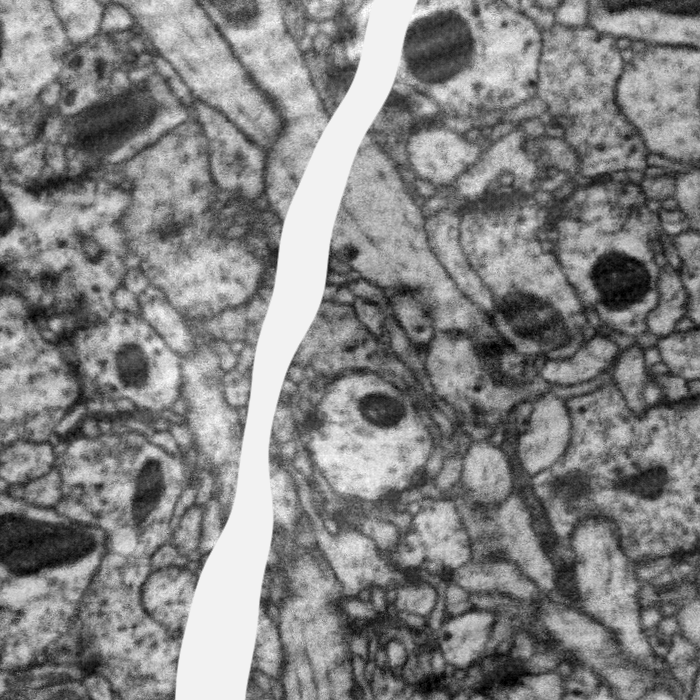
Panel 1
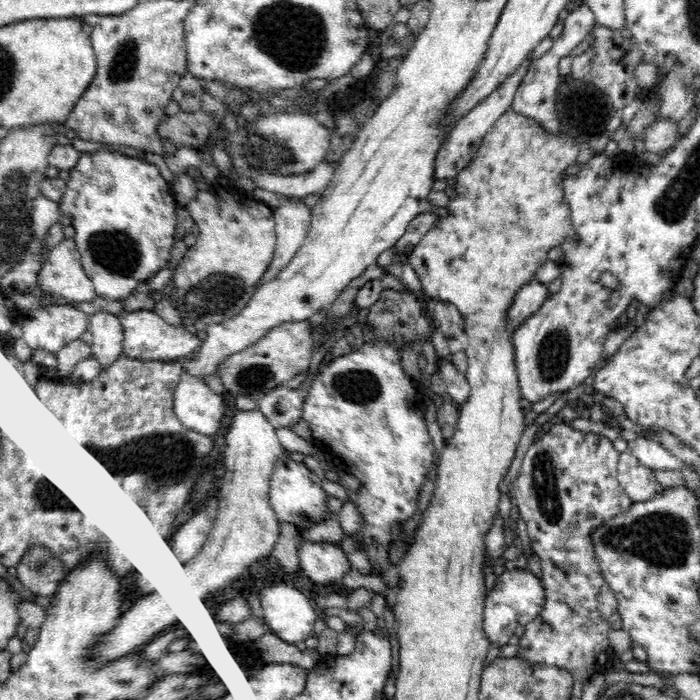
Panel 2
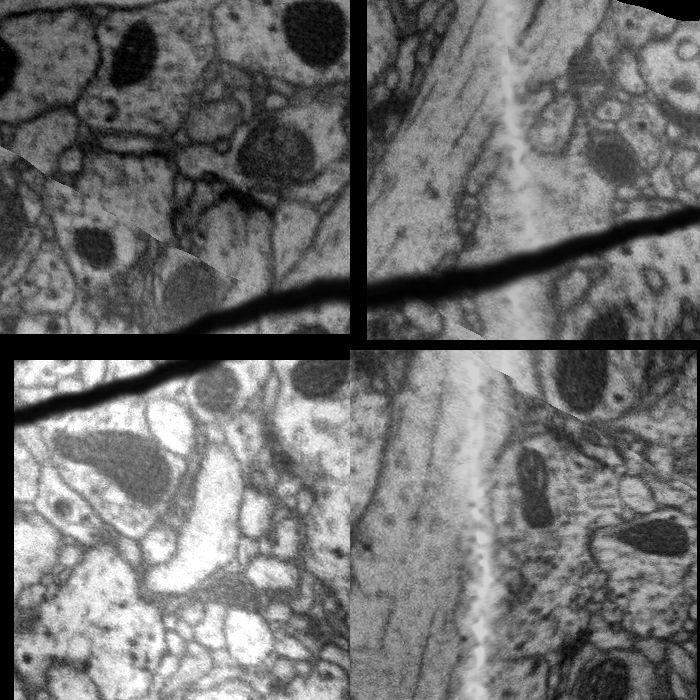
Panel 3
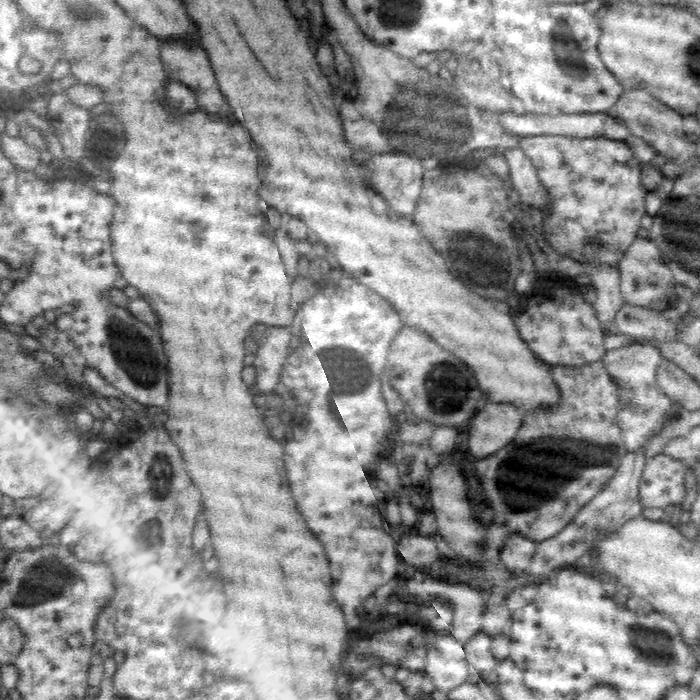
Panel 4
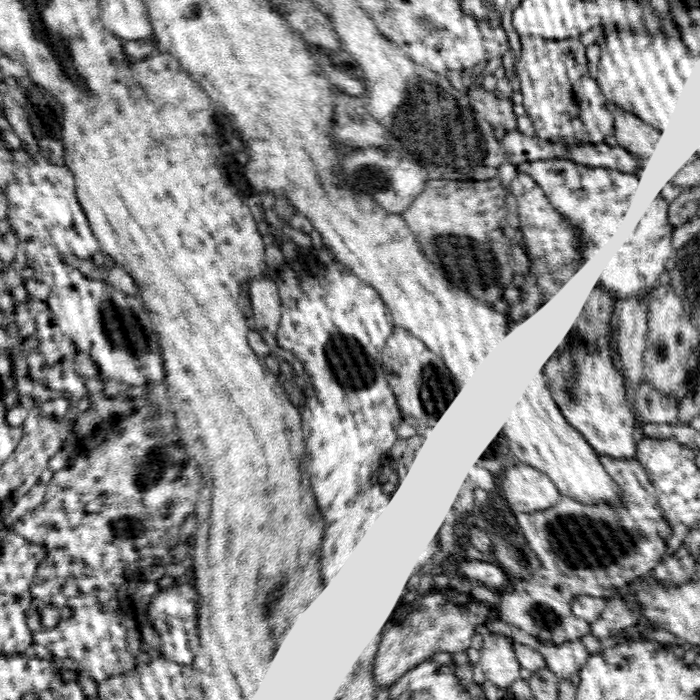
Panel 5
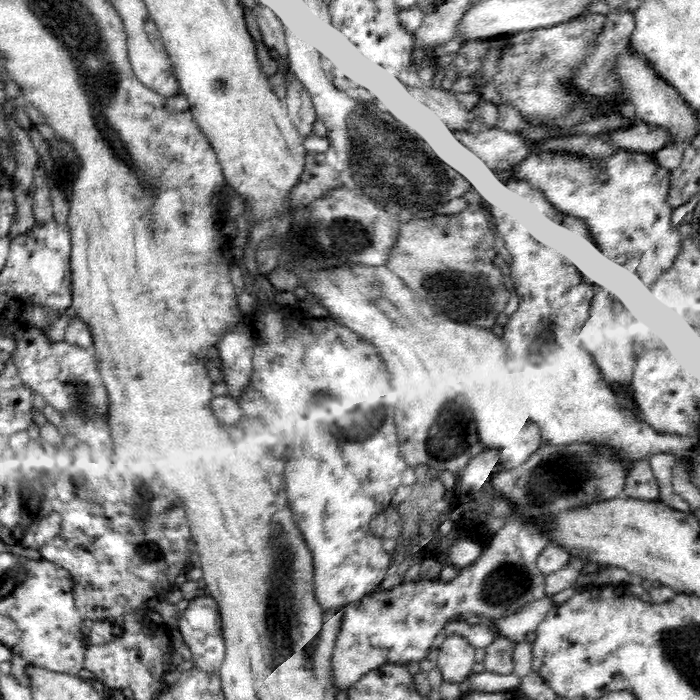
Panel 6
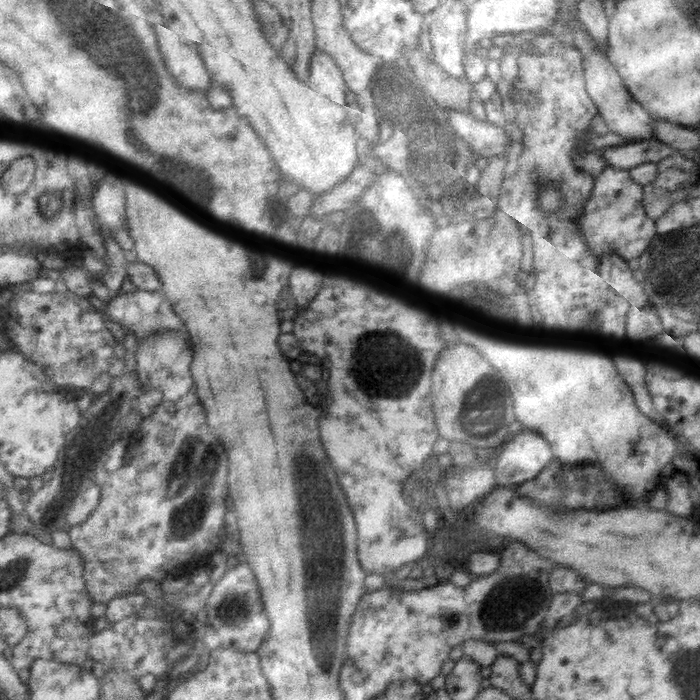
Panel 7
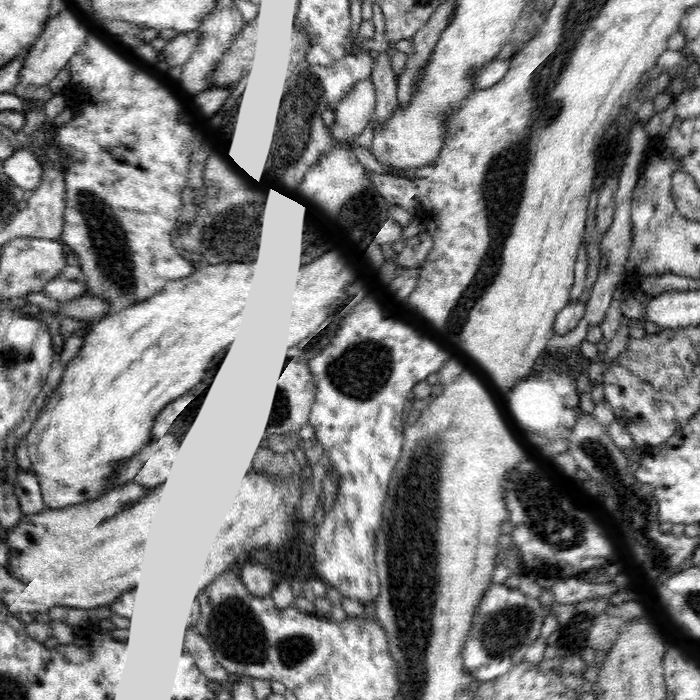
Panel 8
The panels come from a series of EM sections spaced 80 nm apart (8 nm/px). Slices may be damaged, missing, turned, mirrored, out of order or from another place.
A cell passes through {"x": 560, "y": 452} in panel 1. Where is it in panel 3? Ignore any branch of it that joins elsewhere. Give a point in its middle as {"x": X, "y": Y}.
{"x": 173, "y": 429}

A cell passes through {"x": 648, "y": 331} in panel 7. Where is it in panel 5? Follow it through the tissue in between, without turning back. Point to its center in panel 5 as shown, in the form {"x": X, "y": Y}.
{"x": 629, "y": 325}

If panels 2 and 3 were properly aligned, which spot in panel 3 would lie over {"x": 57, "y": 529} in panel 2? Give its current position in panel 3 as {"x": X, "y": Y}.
{"x": 72, "y": 477}

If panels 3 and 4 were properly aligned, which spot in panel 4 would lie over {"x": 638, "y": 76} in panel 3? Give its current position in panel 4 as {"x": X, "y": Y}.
{"x": 72, "y": 56}

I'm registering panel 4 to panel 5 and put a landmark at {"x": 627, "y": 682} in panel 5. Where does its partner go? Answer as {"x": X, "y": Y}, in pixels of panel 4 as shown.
{"x": 555, "y": 624}

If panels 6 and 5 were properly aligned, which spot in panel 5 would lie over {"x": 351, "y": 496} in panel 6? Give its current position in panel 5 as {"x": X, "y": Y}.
{"x": 359, "y": 444}

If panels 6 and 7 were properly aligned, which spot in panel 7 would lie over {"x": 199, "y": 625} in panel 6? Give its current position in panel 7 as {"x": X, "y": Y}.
{"x": 230, "y": 604}

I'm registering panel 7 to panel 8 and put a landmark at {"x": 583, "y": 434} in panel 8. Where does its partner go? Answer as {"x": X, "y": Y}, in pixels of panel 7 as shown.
{"x": 131, "y": 375}

